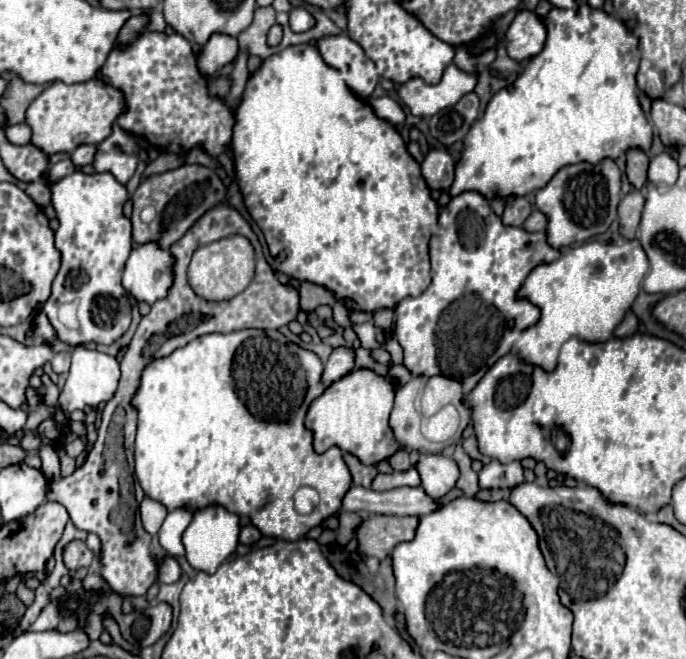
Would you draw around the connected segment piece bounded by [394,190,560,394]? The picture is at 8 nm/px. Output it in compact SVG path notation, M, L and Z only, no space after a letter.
M462 192L454 196L438 216L438 228L430 238L430 264L432 264L432 282L416 298L402 300L396 310L394 334L404 350L404 366L412 376L448 376L460 380L464 394L468 394L478 380L494 366L502 356L512 348L512 338L502 338L506 330L530 328L540 320L538 308L526 298L518 298L526 276L538 266L554 262L560 256L560 250L554 250L546 242L546 232L526 232L520 226L506 226L492 212L490 202L480 192Z

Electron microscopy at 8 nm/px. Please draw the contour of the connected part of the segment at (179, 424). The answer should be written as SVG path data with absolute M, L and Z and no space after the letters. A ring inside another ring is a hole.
M238 330L238 332L230 332L230 334L206 334L200 338L194 338L192 342L188 342L182 348L176 348L170 356L152 360L140 376L140 384L138 384L138 392L134 394L134 408L138 412L138 426L136 426L136 442L134 442L134 462L136 462L136 478L144 490L144 494L156 502L160 502L162 506L166 506L168 512L176 510L176 508L186 508L186 510L200 510L206 506L224 506L228 512L234 512L238 516L246 516L250 518L250 522L262 532L262 536L268 538L282 538L282 540L298 540L302 536L308 534L308 530L312 530L314 526L320 526L326 518L334 516L340 508L342 508L342 496L350 490L352 484L352 476L348 472L346 462L342 460L342 452L338 446L328 448L326 452L318 454L312 446L312 430L308 430L304 426L304 418L308 412L308 406L312 404L312 400L316 400L328 386L322 384L320 380L322 376L322 362L320 358L310 352L300 348L298 344L290 342L282 332L278 330ZM300 486L312 486L316 488L316 492L320 494L320 504L318 508L308 514L302 516L294 510L294 502L292 496Z

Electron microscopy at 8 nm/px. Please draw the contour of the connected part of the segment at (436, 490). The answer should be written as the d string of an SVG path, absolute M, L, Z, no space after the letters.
M420 454L416 468L422 478L422 488L432 498L442 498L450 492L458 480L458 466L452 458L442 454Z

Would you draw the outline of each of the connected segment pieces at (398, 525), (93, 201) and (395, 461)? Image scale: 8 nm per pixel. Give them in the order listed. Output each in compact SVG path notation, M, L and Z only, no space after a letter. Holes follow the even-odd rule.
M368 516L356 532L358 548L366 556L382 560L396 544L412 540L416 528L416 516Z
M80 170L52 184L50 190L60 220L60 228L56 230L56 248L62 252L62 268L52 282L52 296L42 310L58 340L64 344L112 344L130 326L130 300L120 282L124 264L132 250L132 224L122 214L128 192L108 172L84 174ZM68 302L78 302L80 330L68 330L56 318L58 308Z
M404 448L396 450L396 452L388 458L388 462L390 462L390 466L392 466L394 470L408 470L408 468L412 466L412 462L410 462L410 454L408 454Z

